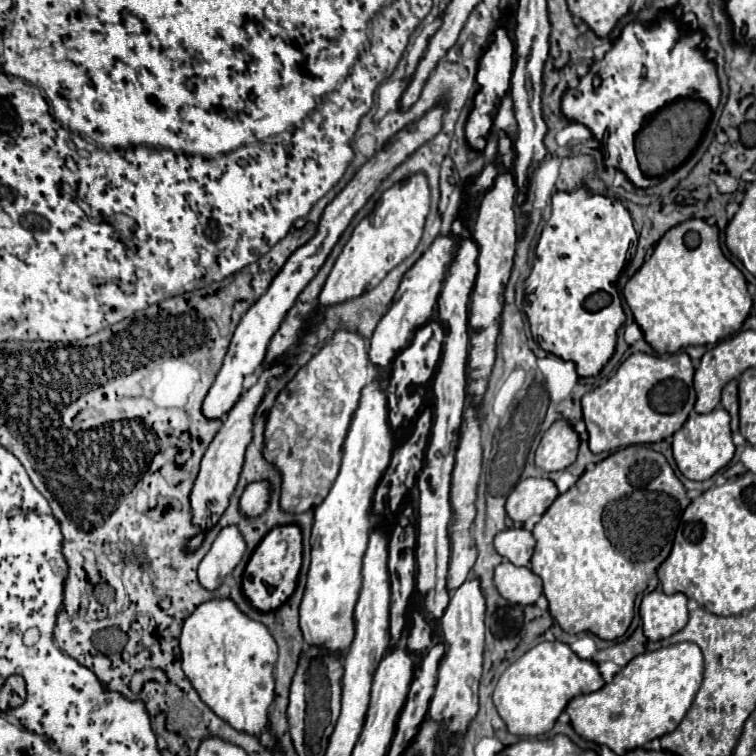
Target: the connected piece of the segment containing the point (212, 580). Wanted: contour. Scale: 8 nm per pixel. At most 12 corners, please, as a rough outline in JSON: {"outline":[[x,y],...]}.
{"outline":[[237,525],[219,531],[199,565],[199,583],[213,591],[245,553]]}

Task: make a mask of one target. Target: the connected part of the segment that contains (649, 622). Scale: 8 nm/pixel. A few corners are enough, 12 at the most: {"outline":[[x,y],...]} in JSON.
{"outline":[[651,591],[639,607],[645,637],[681,631],[687,597]]}

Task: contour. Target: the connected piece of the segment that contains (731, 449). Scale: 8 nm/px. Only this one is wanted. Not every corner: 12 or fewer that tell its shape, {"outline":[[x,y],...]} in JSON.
{"outline":[[691,413],[673,435],[679,471],[705,481],[735,455],[729,413]]}

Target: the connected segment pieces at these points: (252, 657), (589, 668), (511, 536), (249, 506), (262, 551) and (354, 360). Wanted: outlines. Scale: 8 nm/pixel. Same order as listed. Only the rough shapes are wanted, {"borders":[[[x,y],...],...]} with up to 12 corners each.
{"borders":[[[231,599],[185,621],[183,671],[237,731],[275,745],[277,643]],[[543,641],[501,675],[507,729],[553,729],[575,695],[605,681],[567,643]],[[523,527],[503,529],[495,549],[513,565],[529,565],[535,537]],[[253,481],[241,495],[247,517],[269,505],[269,481]],[[279,525],[253,551],[243,593],[275,611],[295,591],[301,529]],[[335,331],[269,411],[281,509],[331,489],[367,341]]]}

